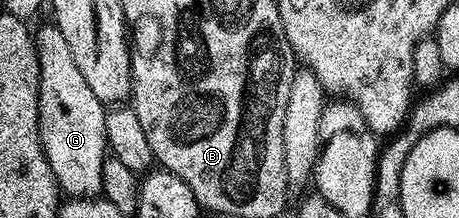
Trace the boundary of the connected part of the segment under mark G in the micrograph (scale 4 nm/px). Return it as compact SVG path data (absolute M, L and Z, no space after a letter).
M47 23L42 30L33 34L34 46L38 49L38 62L40 63L40 83L38 84L38 134L42 140L42 150L48 159L48 163L54 172L54 178L58 180L58 188L63 194L70 197L93 197L102 192L102 168L104 167L104 159L108 155L108 146L106 144L106 132L104 131L104 123L106 122L107 106L102 104L100 99L96 99L96 94L92 91L92 87L88 87L88 83L84 79L84 75L80 75L80 67L76 67L76 59L72 59L72 50L68 48L68 39L64 39L64 35L58 29L57 25Z

